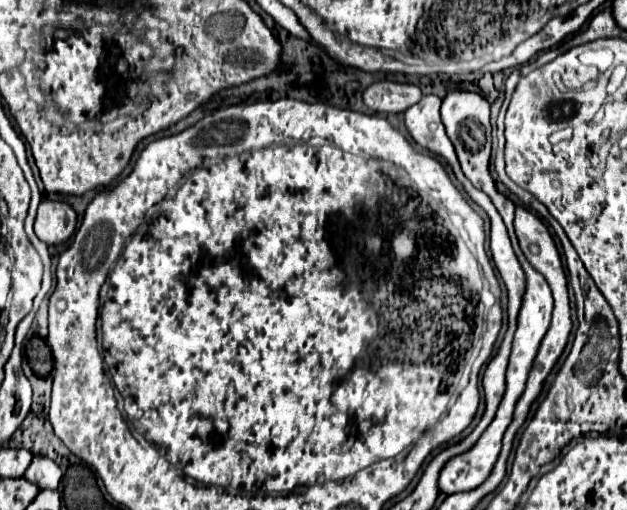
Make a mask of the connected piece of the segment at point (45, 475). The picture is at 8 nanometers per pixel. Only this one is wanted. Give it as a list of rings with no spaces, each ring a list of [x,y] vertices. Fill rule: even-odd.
[[[34,456],[30,468],[26,470],[26,480],[34,482],[40,490],[58,490],[60,480],[62,480],[62,470],[58,468],[58,464],[54,464],[50,458],[42,458],[42,456]]]

